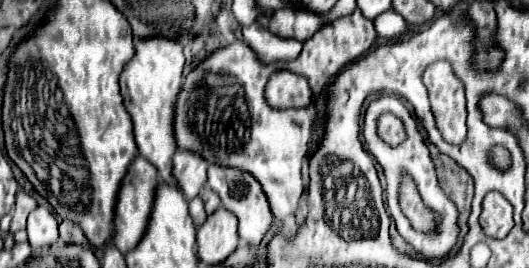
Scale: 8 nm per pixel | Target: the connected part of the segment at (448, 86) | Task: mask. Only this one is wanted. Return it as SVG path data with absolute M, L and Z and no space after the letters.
M432 63L424 71L424 85L440 133L448 143L462 143L466 139L464 83L454 75L450 63Z

